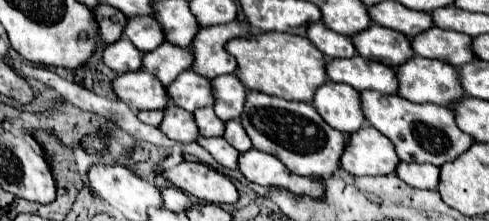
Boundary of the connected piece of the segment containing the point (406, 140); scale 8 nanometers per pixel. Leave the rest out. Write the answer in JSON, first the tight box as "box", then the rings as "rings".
{"box":[361,92,473,166],"rings":[[[361,92],[361,110],[367,122],[393,142],[395,152],[403,162],[429,162],[443,166],[445,162],[453,162],[473,144],[473,140],[469,140],[471,136],[457,128],[453,112],[445,106],[415,104],[395,94]]]}

